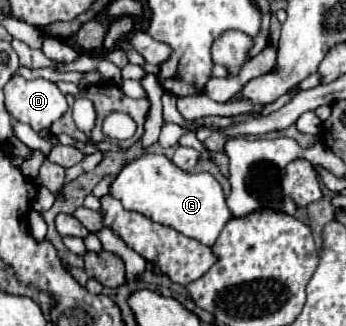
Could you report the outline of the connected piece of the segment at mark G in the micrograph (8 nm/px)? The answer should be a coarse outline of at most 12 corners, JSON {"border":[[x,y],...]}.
{"border":[[143,153],[115,177],[125,209],[207,247],[233,213],[211,173]]}

